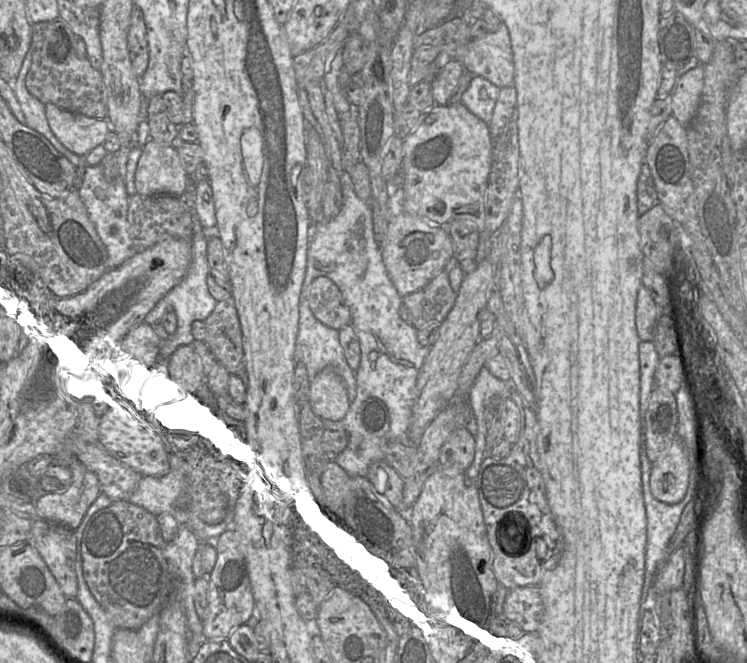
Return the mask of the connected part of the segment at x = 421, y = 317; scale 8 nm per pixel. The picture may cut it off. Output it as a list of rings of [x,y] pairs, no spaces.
[[[443,270],[425,287],[402,298],[410,310],[412,326],[419,330],[432,324],[440,325],[453,308],[456,297],[449,275]]]

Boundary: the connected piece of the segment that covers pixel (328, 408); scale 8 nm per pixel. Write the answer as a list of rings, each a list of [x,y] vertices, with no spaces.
[[[331,367],[322,369],[310,381],[309,401],[315,415],[331,421],[345,418],[351,404],[342,379]]]

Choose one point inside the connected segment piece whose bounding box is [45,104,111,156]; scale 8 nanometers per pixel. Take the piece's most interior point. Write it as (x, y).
(80, 134)

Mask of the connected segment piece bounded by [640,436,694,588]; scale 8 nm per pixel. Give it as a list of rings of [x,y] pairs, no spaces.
[[[642,436],[640,451],[641,481],[647,519],[647,544],[645,555],[644,588],[649,588],[659,568],[660,563],[667,557],[669,541],[676,531],[685,506],[691,501],[694,487],[693,469],[684,499],[676,504],[666,504],[653,497],[650,490],[650,474],[652,463],[649,461]]]

